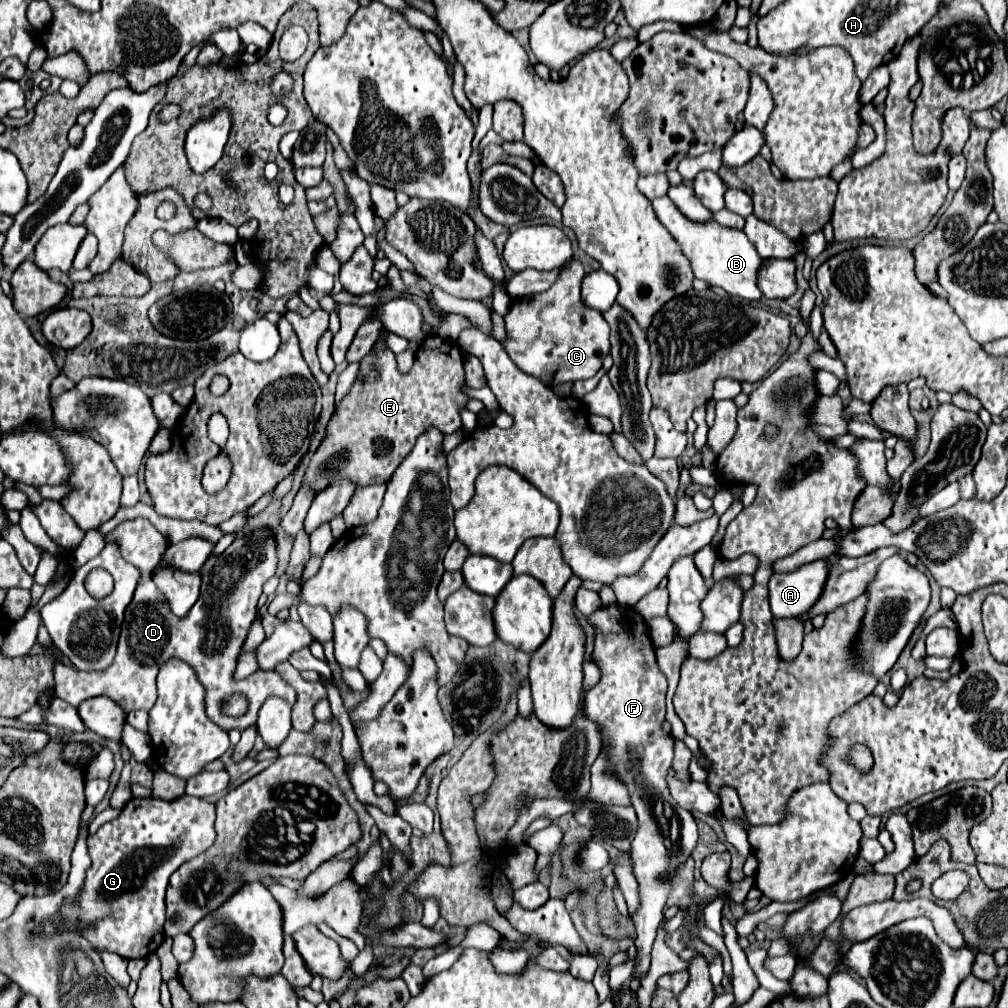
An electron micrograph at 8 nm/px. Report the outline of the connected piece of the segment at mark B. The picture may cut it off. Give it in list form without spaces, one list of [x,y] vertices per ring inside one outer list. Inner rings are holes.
[[[668,196],[652,200],[652,206],[654,206],[658,220],[666,226],[666,230],[674,236],[674,240],[682,246],[682,252],[692,262],[692,270],[694,270],[696,278],[706,280],[712,286],[720,286],[728,294],[740,296],[750,302],[760,300],[764,296],[756,284],[756,276],[758,276],[758,270],[764,260],[760,258],[760,254],[756,252],[756,246],[748,240],[748,236],[742,230],[720,226],[714,220],[708,224],[690,222],[688,218],[684,218],[680,214],[680,210],[672,204],[672,200]]]

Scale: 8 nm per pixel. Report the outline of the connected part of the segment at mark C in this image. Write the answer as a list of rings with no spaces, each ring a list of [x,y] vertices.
[[[572,258],[548,290],[514,300],[504,316],[506,338],[500,342],[502,348],[522,372],[538,378],[546,386],[560,386],[596,376],[602,368],[602,360],[610,352],[608,322],[598,310],[582,304],[580,284],[584,276],[582,262]]]

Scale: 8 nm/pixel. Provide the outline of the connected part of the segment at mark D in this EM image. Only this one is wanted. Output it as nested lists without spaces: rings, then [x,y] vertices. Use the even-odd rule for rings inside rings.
[[[146,518],[126,520],[116,526],[106,540],[116,540],[126,562],[140,570],[140,582],[134,592],[134,600],[126,608],[126,618],[122,624],[122,634],[118,642],[118,652],[114,662],[106,670],[82,672],[72,666],[56,664],[56,696],[72,706],[94,698],[108,696],[116,700],[126,712],[130,710],[150,710],[156,702],[156,674],[164,660],[180,656],[188,660],[196,670],[198,679],[206,689],[206,714],[222,730],[246,730],[256,724],[256,716],[262,700],[268,696],[280,696],[294,704],[294,688],[276,670],[258,670],[242,680],[234,678],[238,656],[248,630],[256,618],[258,598],[262,594],[264,582],[276,574],[278,566],[278,546],[274,532],[270,528],[256,528],[244,536],[238,536],[222,554],[210,556],[202,566],[202,590],[200,598],[188,616],[178,618],[172,614],[168,602],[152,580],[152,572],[158,566],[168,540],[150,524]],[[232,692],[242,692],[250,706],[248,712],[232,718],[222,714],[221,702]]]

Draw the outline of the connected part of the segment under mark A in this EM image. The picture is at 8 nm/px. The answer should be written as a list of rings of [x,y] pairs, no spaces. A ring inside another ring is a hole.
[[[816,560],[800,566],[796,572],[772,574],[770,578],[770,608],[776,618],[802,616],[820,598],[828,580],[826,560]]]

